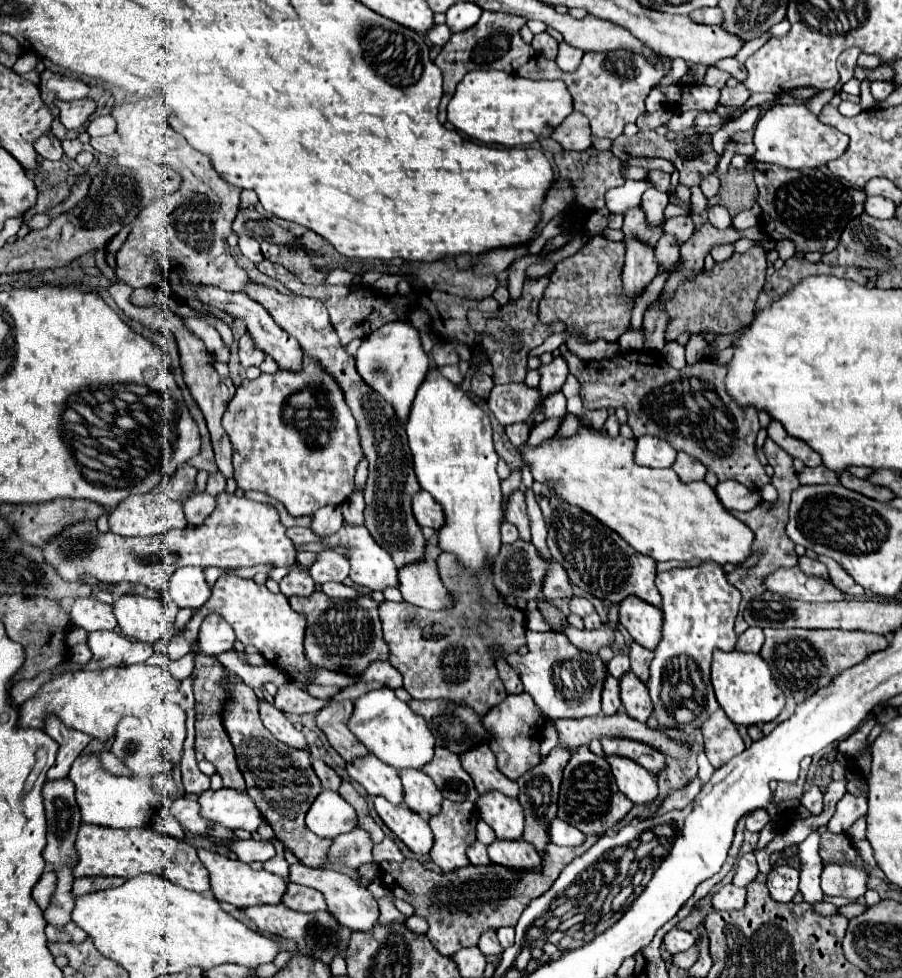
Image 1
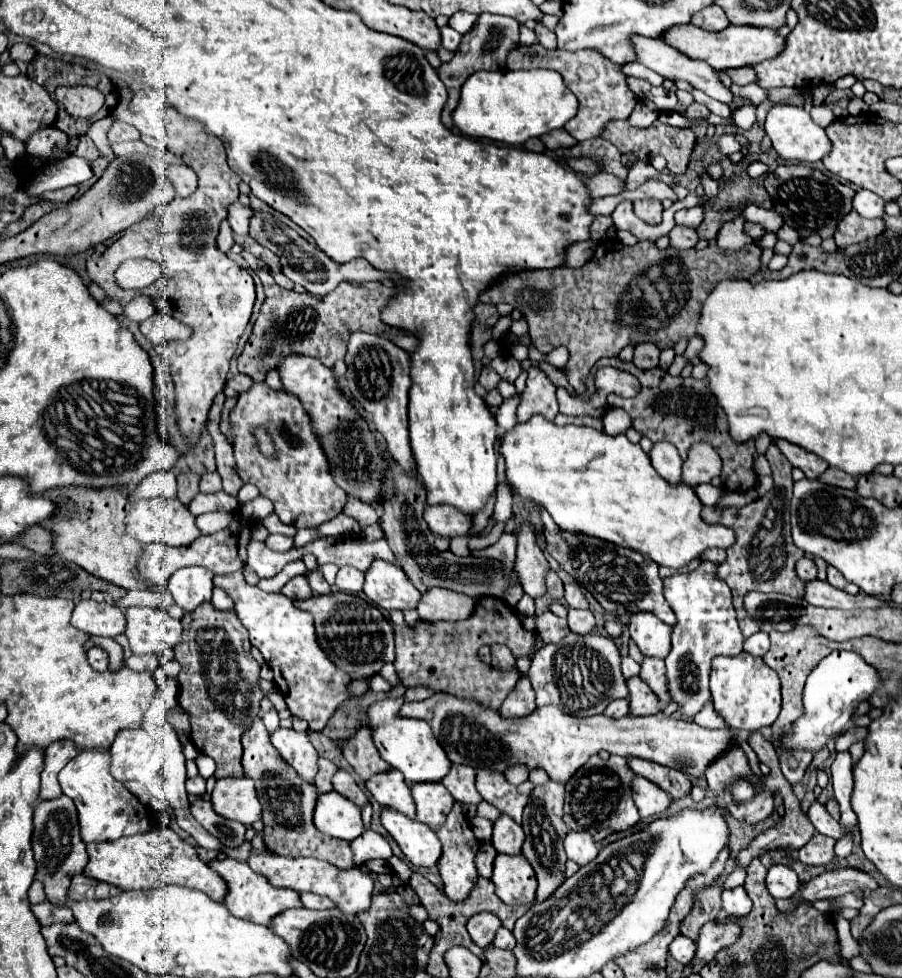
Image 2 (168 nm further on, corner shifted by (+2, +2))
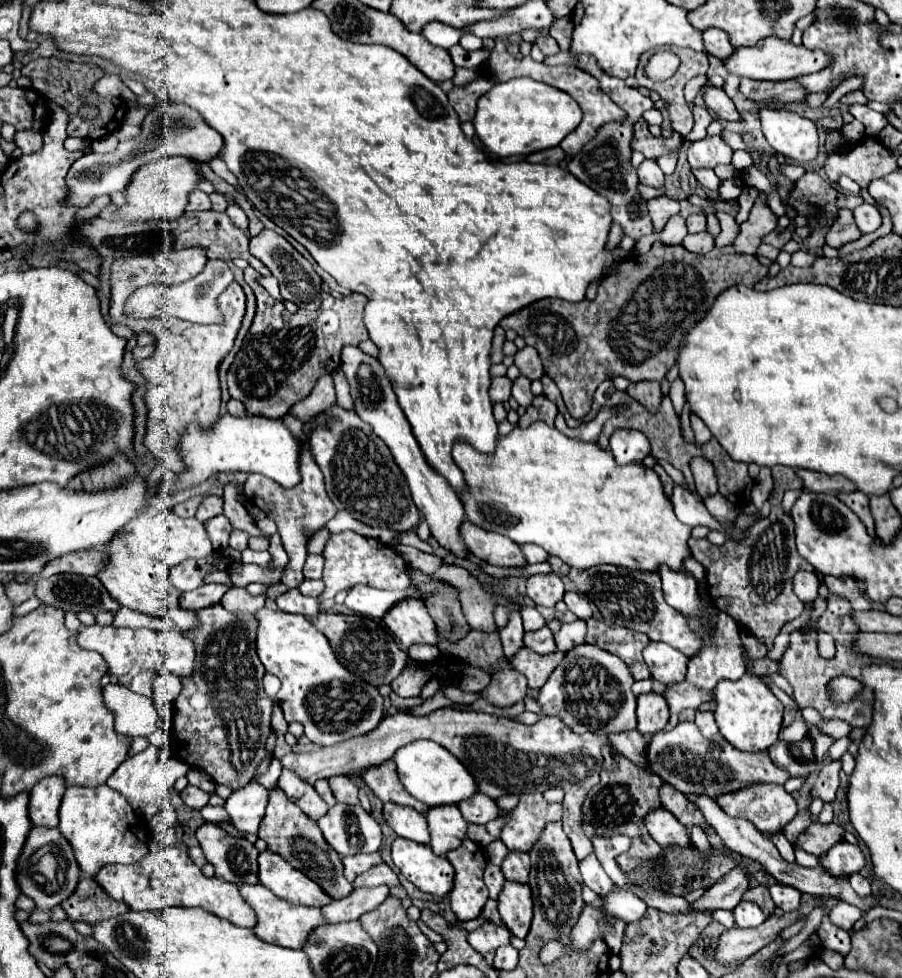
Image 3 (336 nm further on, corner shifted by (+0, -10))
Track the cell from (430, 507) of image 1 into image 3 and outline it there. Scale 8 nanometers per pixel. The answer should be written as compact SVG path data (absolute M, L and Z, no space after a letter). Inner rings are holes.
M464 521L460 525L460 537L464 539L470 553L476 555L480 561L486 561L498 567L526 565L526 559L520 547L512 539L506 539L504 535L484 531L482 527L476 527L474 523Z

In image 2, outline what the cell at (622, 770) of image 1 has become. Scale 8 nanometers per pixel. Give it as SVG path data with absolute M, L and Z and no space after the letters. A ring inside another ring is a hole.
M636 775L634 783L632 783L632 797L636 801L636 807L640 809L642 819L662 815L672 803L672 797L666 791L658 789L652 781L648 781L640 775Z

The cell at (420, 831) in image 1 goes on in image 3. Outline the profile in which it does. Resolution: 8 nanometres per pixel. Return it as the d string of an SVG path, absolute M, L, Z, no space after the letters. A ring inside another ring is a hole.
M396 837L392 841L392 861L420 891L436 897L446 897L450 893L454 867L446 857L436 855L430 845Z

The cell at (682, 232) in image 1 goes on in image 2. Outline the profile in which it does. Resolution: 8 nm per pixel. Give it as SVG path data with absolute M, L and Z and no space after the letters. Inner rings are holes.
M692 207L692 209L682 209L676 213L676 225L688 225L688 227L698 227L704 219L704 207Z

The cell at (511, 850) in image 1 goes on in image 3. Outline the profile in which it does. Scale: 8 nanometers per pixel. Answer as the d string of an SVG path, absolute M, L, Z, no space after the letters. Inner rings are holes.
M506 881L498 895L498 911L510 933L524 939L532 921L532 893L528 883Z

